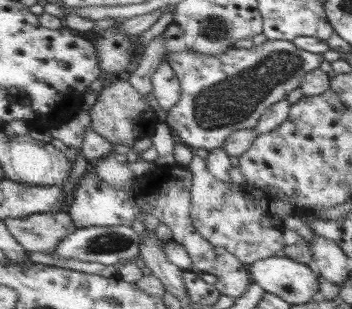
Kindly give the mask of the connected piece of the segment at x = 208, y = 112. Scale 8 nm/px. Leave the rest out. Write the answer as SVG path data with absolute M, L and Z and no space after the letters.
M267 39L250 49L229 48L220 56L204 56L194 52L180 52L170 56L170 66L177 73L181 82L182 97L176 107L167 112L164 122L170 126L178 141L195 150L203 148L207 151L222 148L226 138L236 130L252 129L265 112L274 104L285 100L292 90L299 88L306 75L320 68L324 56L304 51L292 41Z

